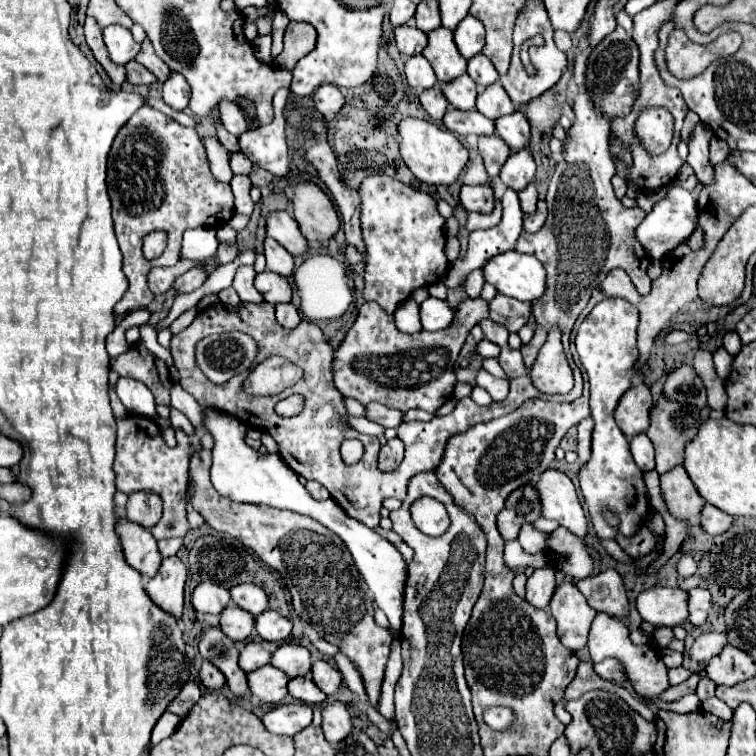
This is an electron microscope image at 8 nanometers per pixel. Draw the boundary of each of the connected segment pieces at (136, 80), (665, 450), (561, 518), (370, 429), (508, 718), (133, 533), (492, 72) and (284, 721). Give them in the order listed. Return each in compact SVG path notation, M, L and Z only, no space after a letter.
M136 60L128 62L126 64L126 70L128 70L128 82L130 84L154 84L156 82L156 76L152 76L152 72L148 68L144 68L142 64L138 64Z
M660 394L658 402L650 410L650 428L646 432L656 448L656 472L658 474L664 474L684 462L684 446L694 440L700 424L702 424L702 416L698 408L684 408L682 404L674 404L672 400L664 398L664 394Z
M544 470L538 480L532 482L540 496L540 510L544 518L558 520L560 526L568 528L576 536L586 536L588 520L578 502L572 480L560 470Z
M346 416L346 422L348 422L354 430L358 430L358 432L376 436L382 444L386 442L386 438L384 438L384 428L382 428L380 424L372 422L372 420L366 420L366 418L356 418L356 416Z
M492 706L492 708L484 710L484 722L494 730L504 732L512 726L514 712L510 708L504 708L504 706Z
M126 516L116 520L116 534L120 538L126 562L142 576L154 576L162 564L162 556L156 546L156 538L148 528L132 524Z
M478 54L468 60L468 74L482 88L486 88L488 84L494 84L500 78L494 64L484 54Z
M284 704L262 714L262 724L272 734L294 736L312 722L312 708L308 704Z

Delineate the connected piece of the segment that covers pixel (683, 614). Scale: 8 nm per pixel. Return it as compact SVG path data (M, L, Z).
M652 586L636 600L640 616L654 626L680 626L688 618L688 592L680 588Z

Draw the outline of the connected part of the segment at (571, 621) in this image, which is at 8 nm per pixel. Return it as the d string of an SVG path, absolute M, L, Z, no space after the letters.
M564 580L556 586L550 600L550 612L556 618L560 642L570 650L584 648L596 610L586 602L582 592L576 588L576 582Z

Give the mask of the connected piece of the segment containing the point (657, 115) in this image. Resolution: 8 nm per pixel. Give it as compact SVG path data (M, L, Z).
M646 108L636 122L636 134L642 138L650 154L662 154L668 148L672 130L674 118L664 108Z

